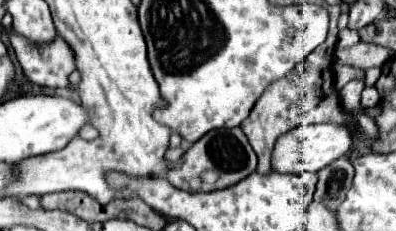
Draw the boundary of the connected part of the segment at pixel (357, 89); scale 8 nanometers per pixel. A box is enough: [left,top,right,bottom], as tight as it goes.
[341,79,377,117]

